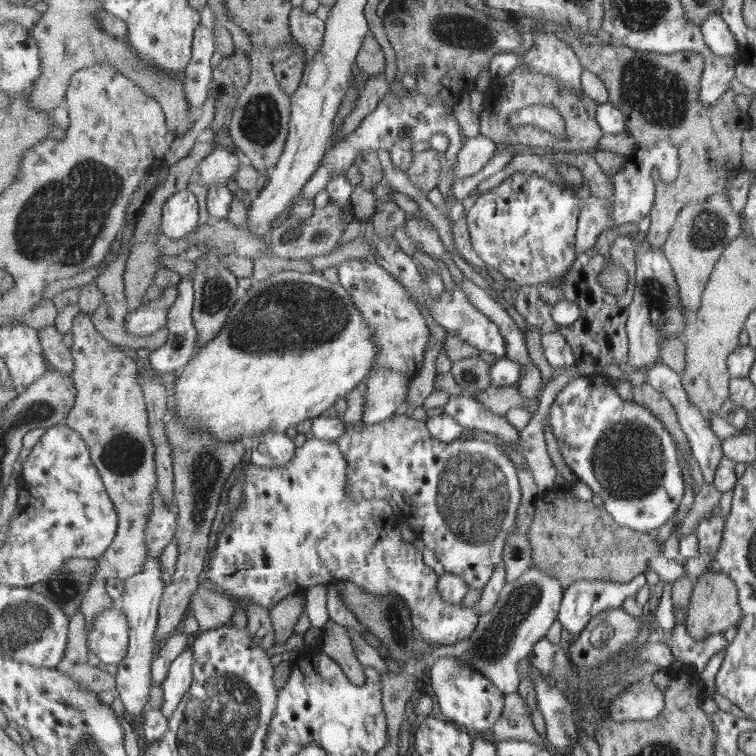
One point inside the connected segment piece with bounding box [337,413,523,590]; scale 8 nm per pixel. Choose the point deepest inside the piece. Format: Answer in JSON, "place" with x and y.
{"place":[467,491]}

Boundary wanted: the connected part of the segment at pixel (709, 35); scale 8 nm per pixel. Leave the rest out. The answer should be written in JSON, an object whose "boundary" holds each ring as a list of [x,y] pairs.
{"boundary":[[[713,13],[702,24],[702,33],[705,36],[705,44],[721,59],[730,59],[739,53],[739,42],[730,25],[721,16],[721,13]]]}

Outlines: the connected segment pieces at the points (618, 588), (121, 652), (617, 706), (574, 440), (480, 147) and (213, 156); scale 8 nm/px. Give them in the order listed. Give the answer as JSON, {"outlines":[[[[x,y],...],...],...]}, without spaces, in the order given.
{"outlines":[[[[645,574],[636,576],[627,584],[620,584],[607,580],[587,580],[582,578],[564,592],[558,619],[562,622],[562,625],[568,632],[578,636],[590,623],[590,620],[593,620],[600,612],[605,612],[609,609],[623,608],[627,598],[635,596],[643,586],[647,586],[647,576],[645,576]]],[[[113,604],[104,610],[87,636],[91,652],[101,662],[117,666],[123,663],[130,651],[130,624],[121,604]]],[[[647,678],[625,686],[625,691],[610,701],[611,722],[650,722],[666,707],[665,693]]],[[[595,373],[573,379],[552,404],[549,422],[564,462],[600,496],[619,525],[645,534],[675,516],[685,496],[685,478],[673,436],[651,409],[623,400],[611,379]]],[[[483,134],[475,138],[468,138],[462,149],[458,152],[457,165],[453,165],[454,174],[457,178],[473,176],[487,166],[487,162],[497,150],[497,144]]],[[[226,146],[215,147],[214,151],[200,162],[200,180],[203,182],[203,185],[206,185],[208,188],[215,187],[215,185],[227,187],[231,176],[238,171],[240,165],[240,154],[238,152],[239,149],[233,151]]]]}

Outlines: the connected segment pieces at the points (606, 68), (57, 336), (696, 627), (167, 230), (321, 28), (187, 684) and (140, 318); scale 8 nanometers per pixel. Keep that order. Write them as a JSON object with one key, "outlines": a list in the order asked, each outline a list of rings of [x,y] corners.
{"outlines":[[[[577,38],[569,45],[584,69],[605,80],[611,102],[623,112],[626,131],[638,144],[652,150],[669,138],[678,148],[681,166],[677,182],[664,186],[659,169],[655,165],[651,168],[655,202],[649,212],[650,222],[644,239],[651,246],[662,248],[671,234],[671,226],[675,226],[680,208],[725,191],[729,178],[743,167],[743,135],[750,128],[748,114],[735,106],[733,97],[737,94],[731,90],[725,92],[715,105],[705,105],[700,100],[706,61],[699,52],[665,55],[609,42],[587,45]]],[[[47,326],[41,329],[39,339],[42,342],[46,360],[55,370],[66,373],[74,372],[72,347],[65,346],[63,334],[55,326]]],[[[717,568],[705,576],[696,580],[691,601],[689,601],[688,616],[683,631],[687,637],[703,640],[709,635],[722,636],[729,628],[739,626],[742,623],[739,613],[734,608],[736,589],[731,576],[723,573]]],[[[183,190],[166,200],[163,207],[162,232],[170,239],[182,239],[192,233],[199,224],[197,196]]],[[[293,6],[290,14],[290,29],[296,43],[303,49],[303,61],[315,59],[315,55],[323,49],[326,38],[326,21],[319,16],[305,12],[302,6]]],[[[189,647],[174,661],[169,677],[161,685],[164,690],[164,703],[161,709],[168,719],[174,715],[181,701],[192,687],[193,662],[195,662],[195,654]]],[[[178,285],[164,287],[160,298],[154,302],[141,305],[137,310],[126,316],[127,331],[135,337],[151,336],[155,332],[167,327],[168,314],[178,297]]]]}

